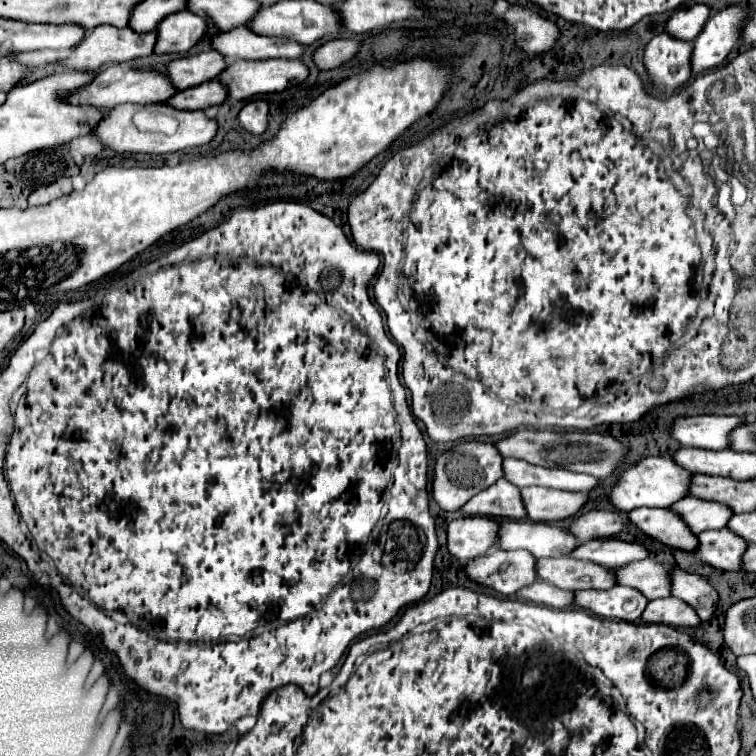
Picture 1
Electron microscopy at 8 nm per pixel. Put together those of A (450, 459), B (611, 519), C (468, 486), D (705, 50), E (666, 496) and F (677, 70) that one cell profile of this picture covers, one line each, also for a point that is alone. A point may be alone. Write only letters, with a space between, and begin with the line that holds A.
A C
B
D
E
F

